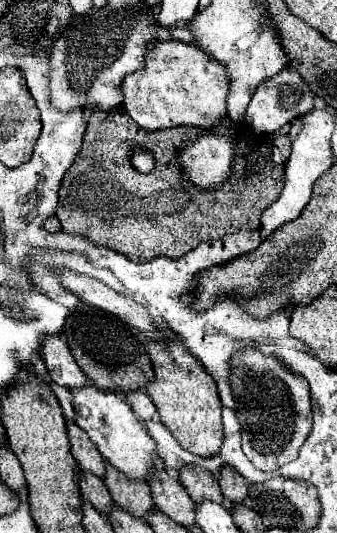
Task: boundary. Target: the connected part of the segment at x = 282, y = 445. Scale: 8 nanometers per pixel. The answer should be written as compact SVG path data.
M243 350L233 360L231 388L237 402L243 452L253 462L253 466L273 472L295 460L313 426L309 386L305 378L289 372L275 358L265 358L257 350Z

